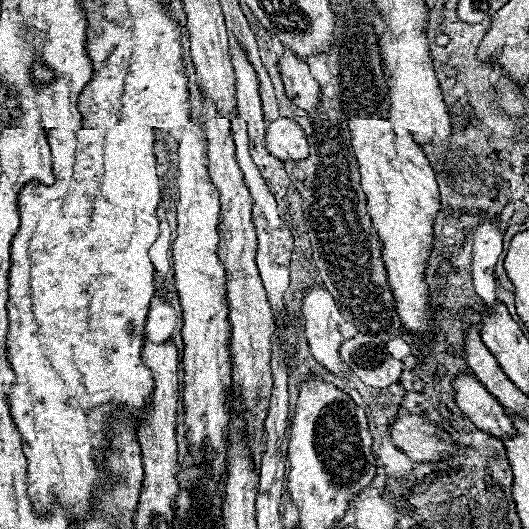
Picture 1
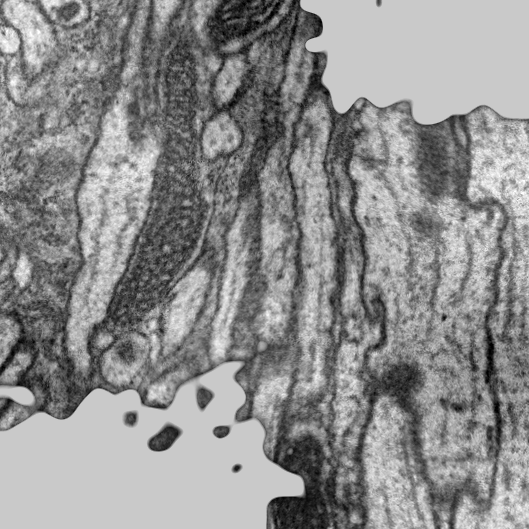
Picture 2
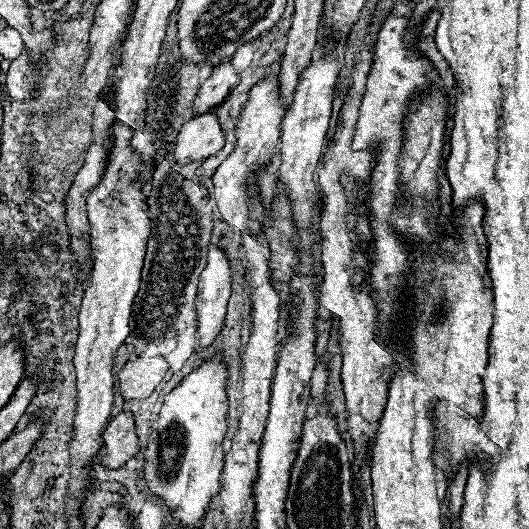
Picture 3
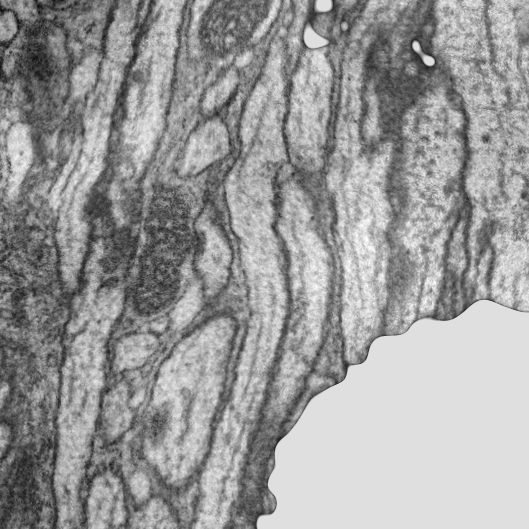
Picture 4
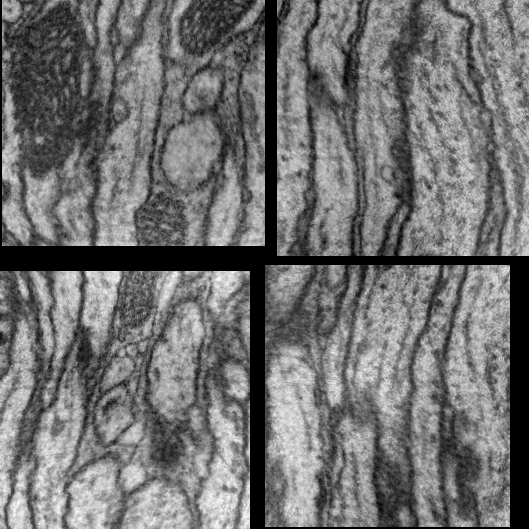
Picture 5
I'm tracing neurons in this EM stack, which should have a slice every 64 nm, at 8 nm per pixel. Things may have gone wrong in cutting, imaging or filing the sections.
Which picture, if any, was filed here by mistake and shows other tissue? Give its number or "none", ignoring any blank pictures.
none

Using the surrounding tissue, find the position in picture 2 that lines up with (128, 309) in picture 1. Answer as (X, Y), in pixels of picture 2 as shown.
(381, 314)

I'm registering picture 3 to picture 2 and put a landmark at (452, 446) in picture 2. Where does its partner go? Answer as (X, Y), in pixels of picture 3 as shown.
(459, 454)

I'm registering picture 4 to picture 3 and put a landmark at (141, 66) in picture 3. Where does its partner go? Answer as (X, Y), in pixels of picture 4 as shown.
(159, 58)

